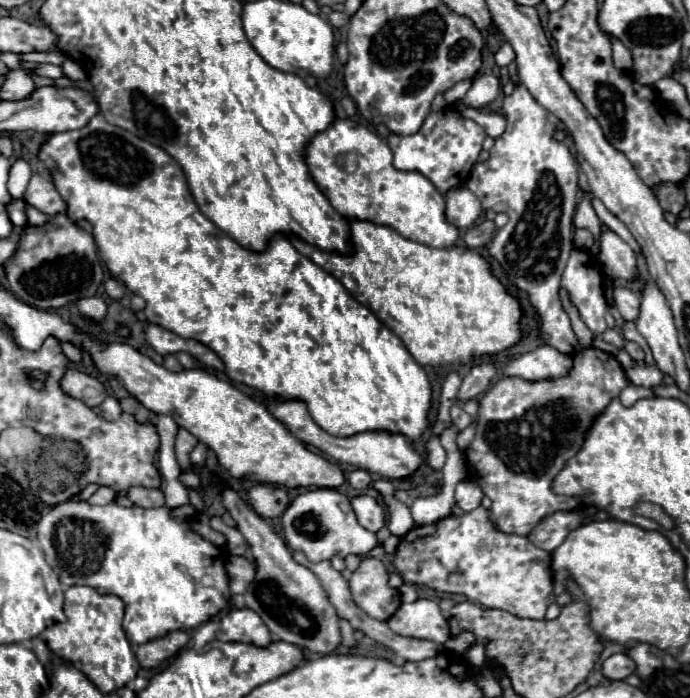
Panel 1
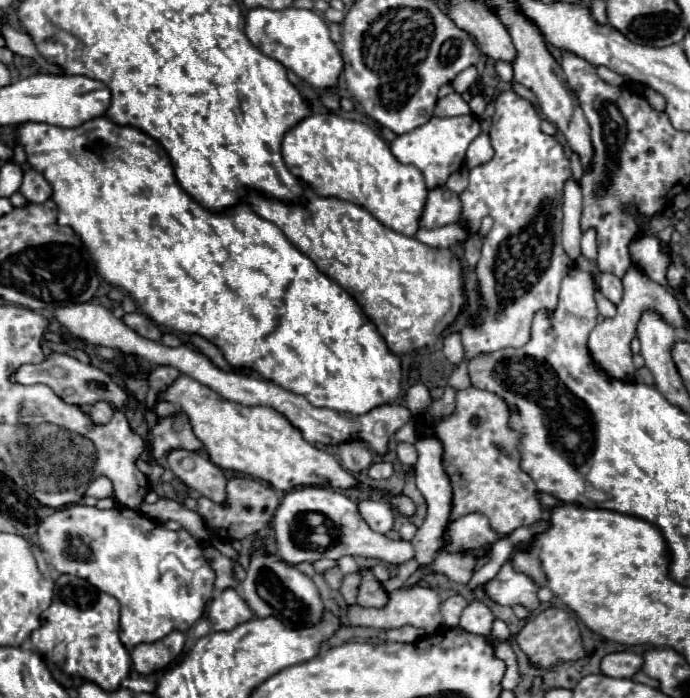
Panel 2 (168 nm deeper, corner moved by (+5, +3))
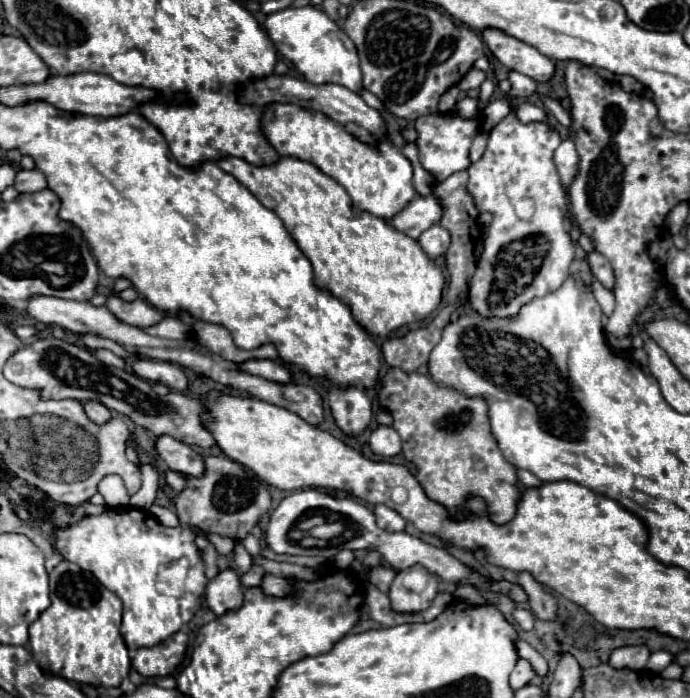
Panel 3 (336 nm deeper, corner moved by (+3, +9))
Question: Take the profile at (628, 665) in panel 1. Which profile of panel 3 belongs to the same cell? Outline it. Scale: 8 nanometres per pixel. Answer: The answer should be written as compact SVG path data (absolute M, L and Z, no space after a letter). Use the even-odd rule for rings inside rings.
M623 646L613 650L609 664L613 668L629 668L629 670L643 670L649 660L649 648L647 646Z

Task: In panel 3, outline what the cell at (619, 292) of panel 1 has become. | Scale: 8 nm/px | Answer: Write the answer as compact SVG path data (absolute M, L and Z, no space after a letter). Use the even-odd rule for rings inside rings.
M593 250L593 252L587 254L585 260L587 260L593 276L595 276L607 290L611 290L613 284L615 284L615 276L613 276L613 268L611 268L611 264L605 260L605 256L601 256L599 252Z

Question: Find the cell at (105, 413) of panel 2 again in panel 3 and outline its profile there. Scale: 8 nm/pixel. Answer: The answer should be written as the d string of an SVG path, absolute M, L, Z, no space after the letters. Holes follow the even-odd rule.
M85 402L83 408L85 408L85 414L87 414L95 424L105 424L105 422L111 420L109 408L105 408L101 402Z

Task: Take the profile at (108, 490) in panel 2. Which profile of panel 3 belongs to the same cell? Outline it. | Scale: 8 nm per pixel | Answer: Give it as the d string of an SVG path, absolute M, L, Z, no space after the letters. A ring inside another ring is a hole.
M105 476L99 482L99 494L103 494L109 508L127 508L129 506L129 494L119 476Z

